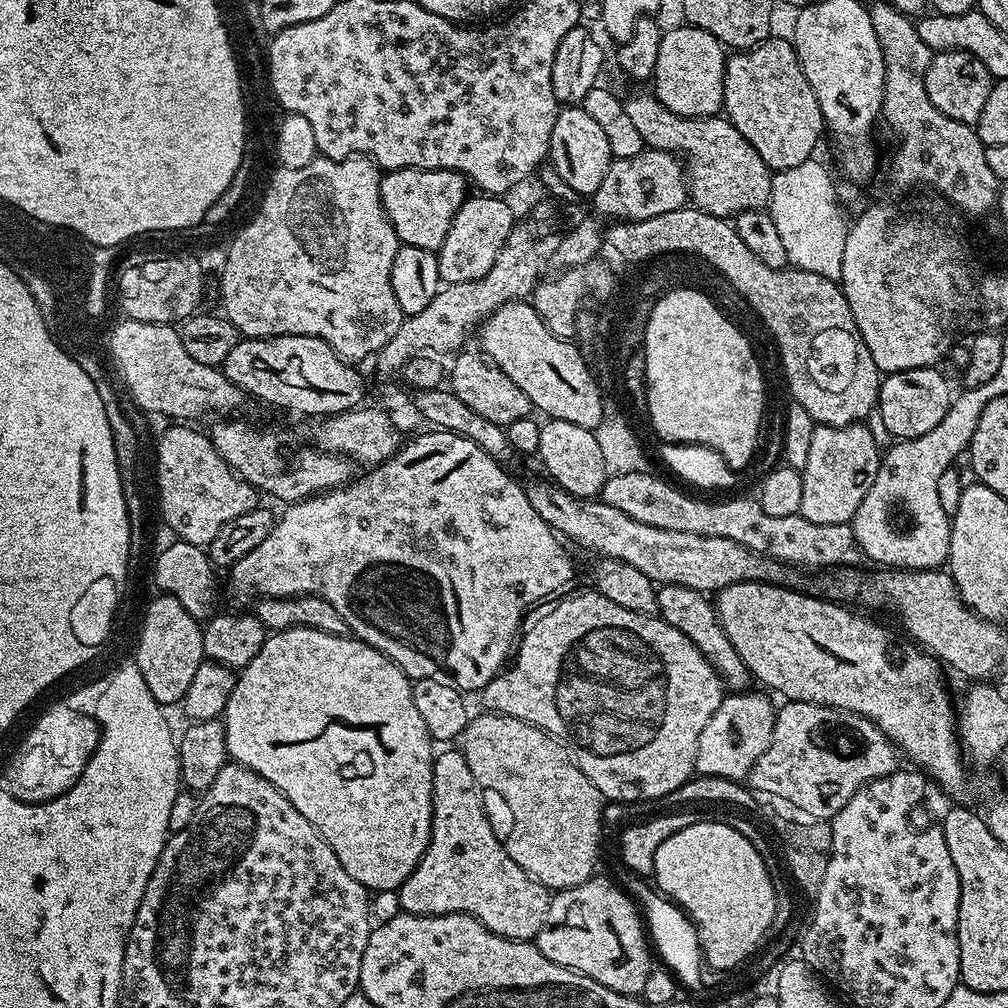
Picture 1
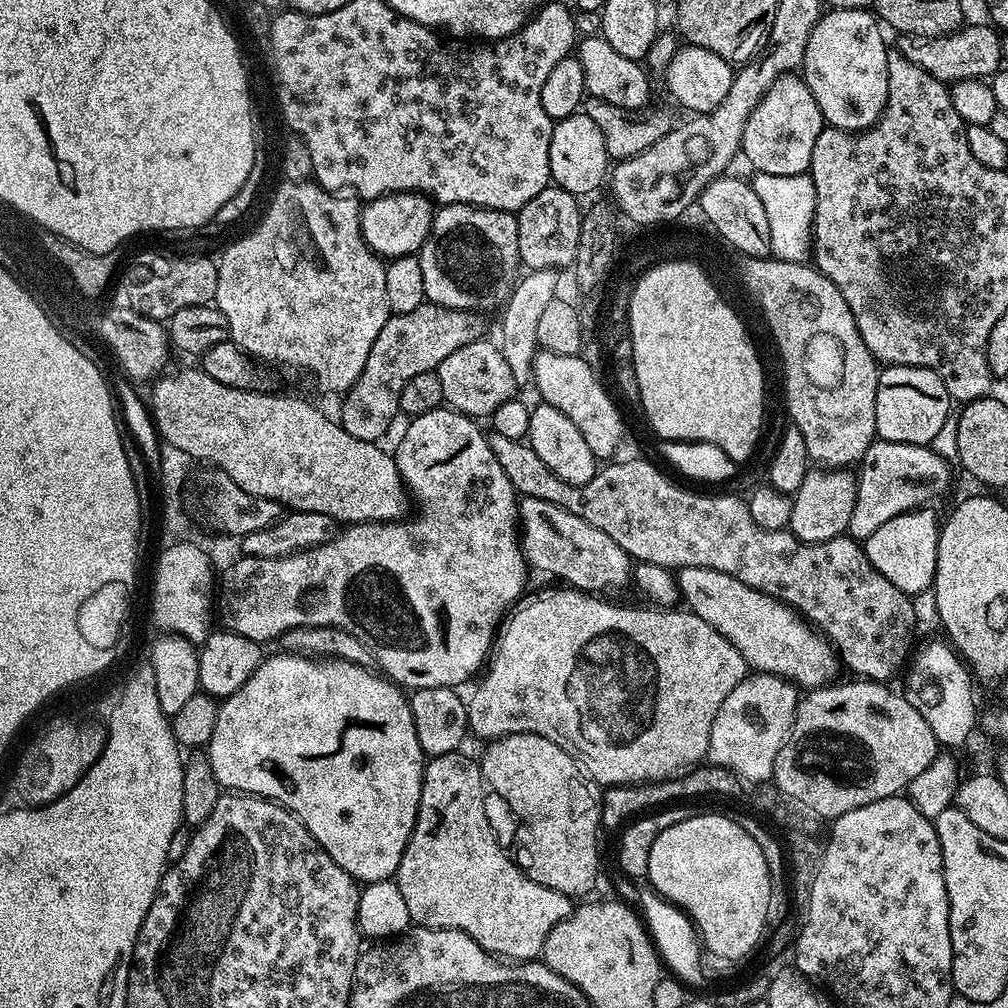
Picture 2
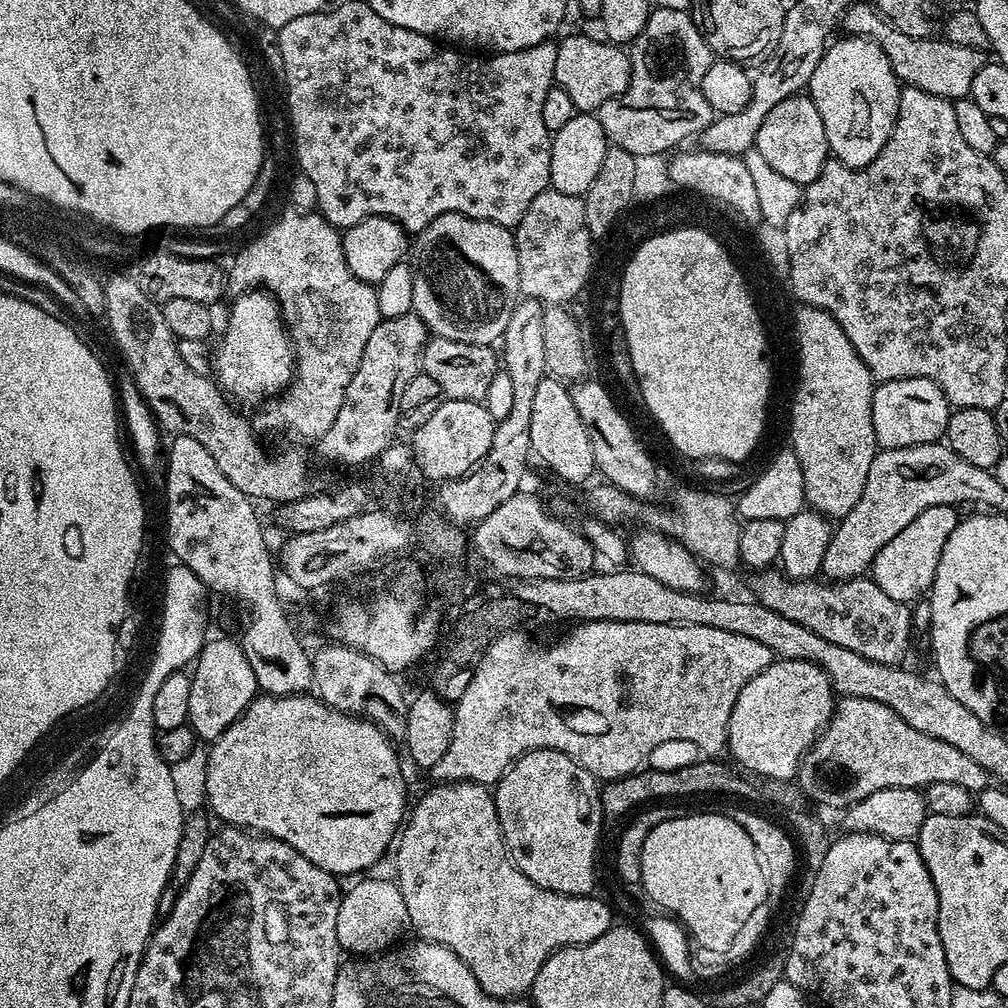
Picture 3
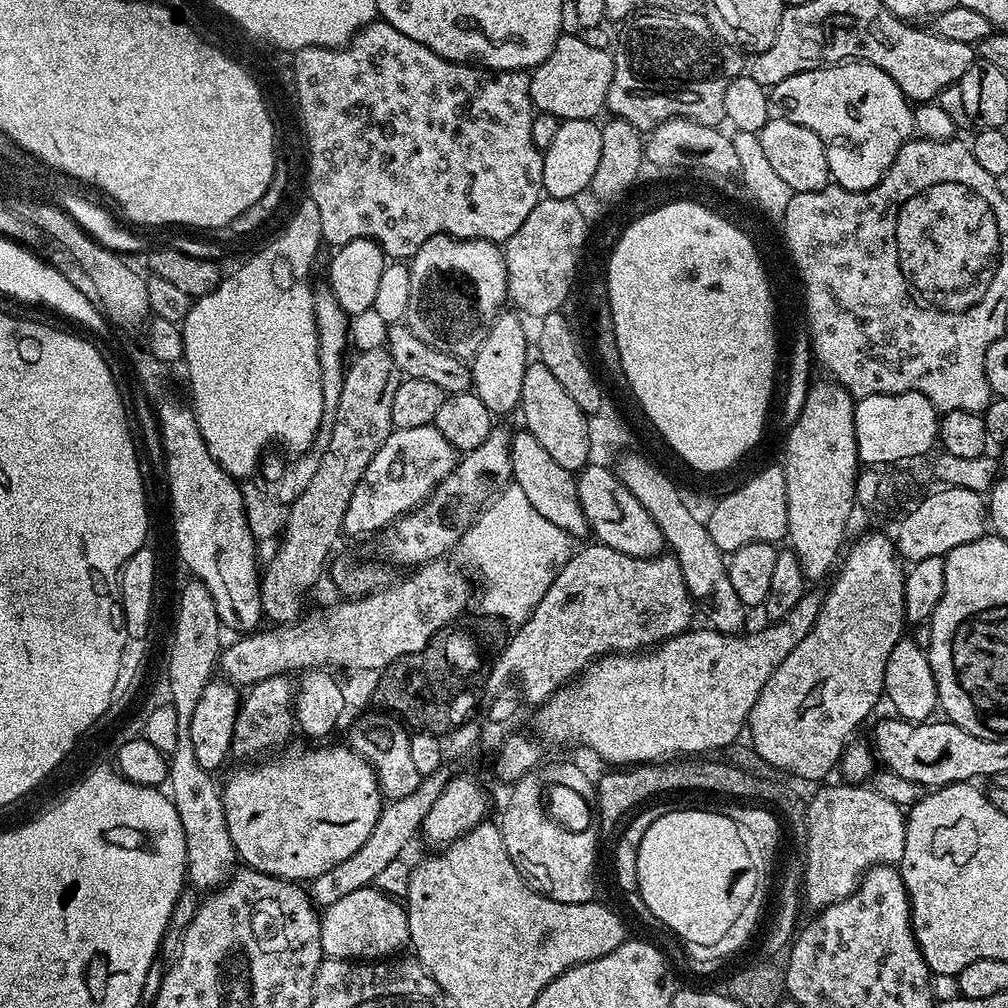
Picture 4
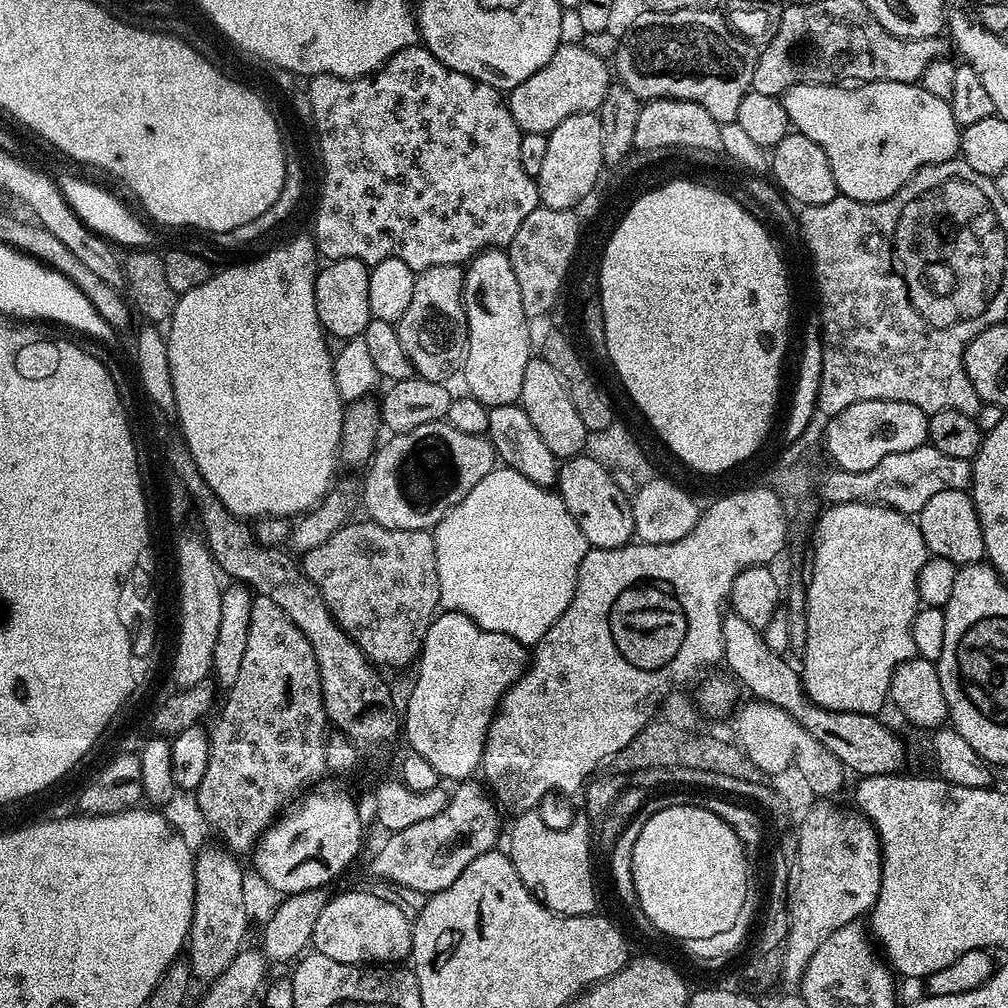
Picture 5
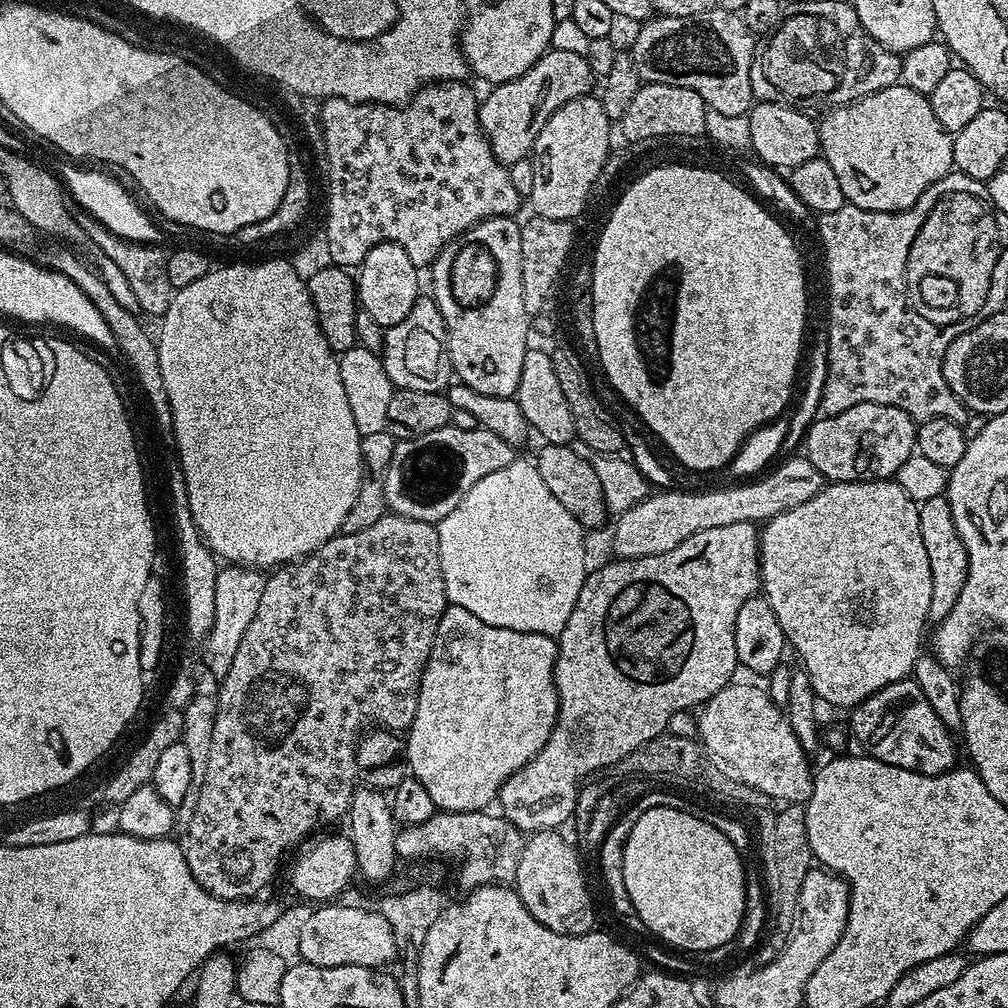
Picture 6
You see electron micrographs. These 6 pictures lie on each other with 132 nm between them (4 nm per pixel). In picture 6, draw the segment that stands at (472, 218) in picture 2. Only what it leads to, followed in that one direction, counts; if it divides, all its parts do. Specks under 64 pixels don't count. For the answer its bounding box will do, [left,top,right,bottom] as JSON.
[382,295,454,392]

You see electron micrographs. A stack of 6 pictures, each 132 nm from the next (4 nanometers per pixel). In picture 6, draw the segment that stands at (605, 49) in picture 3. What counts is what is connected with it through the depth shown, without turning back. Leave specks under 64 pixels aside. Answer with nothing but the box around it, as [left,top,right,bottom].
[479,48,594,166]

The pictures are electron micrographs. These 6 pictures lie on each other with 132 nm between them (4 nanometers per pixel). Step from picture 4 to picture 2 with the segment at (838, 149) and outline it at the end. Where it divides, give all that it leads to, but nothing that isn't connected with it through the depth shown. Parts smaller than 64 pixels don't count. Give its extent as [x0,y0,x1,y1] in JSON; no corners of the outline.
[802,8,889,130]

